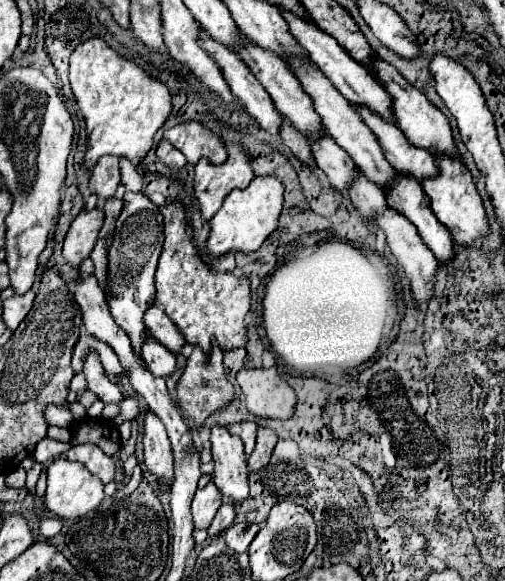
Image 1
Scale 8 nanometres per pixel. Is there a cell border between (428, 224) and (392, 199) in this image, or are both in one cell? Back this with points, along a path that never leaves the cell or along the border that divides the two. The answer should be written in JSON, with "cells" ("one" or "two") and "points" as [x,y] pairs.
{"cells":"one","points":[[410,210]]}

